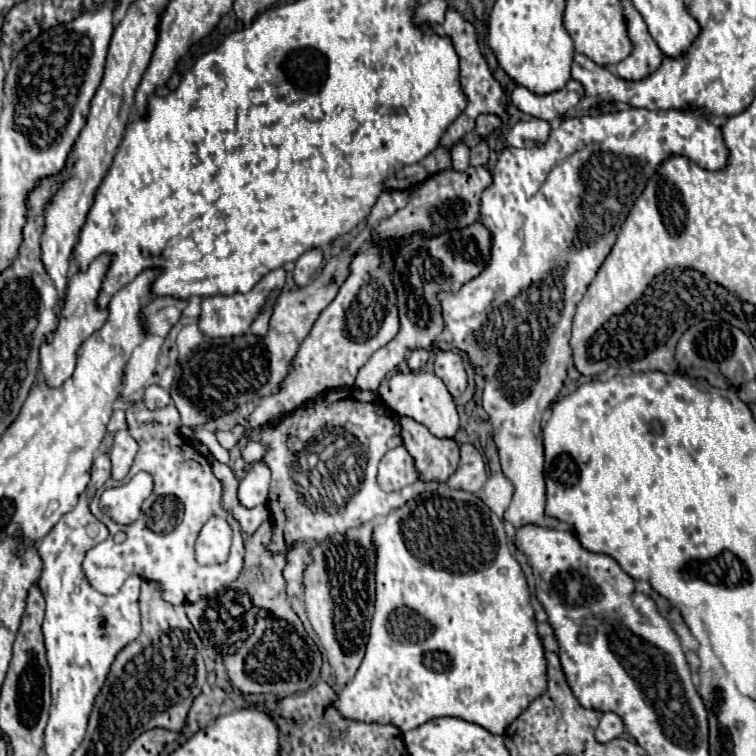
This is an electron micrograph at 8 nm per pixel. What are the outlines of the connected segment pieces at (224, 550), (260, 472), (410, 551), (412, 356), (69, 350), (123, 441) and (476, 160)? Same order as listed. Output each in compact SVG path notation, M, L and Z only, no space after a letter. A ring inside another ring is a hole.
M212 517L200 531L196 541L196 559L204 565L224 563L228 559L232 531L220 517Z
M254 463L246 477L240 483L238 499L244 507L252 509L256 505L266 503L268 499L268 485L270 485L270 469L264 463Z
M442 489L442 493L430 493L430 499L426 497L426 507L424 507L424 497L420 495L408 501L406 505L402 505L400 509L388 513L386 521L374 527L374 545L378 553L378 563L376 563L376 609L372 617L372 629L366 643L366 655L362 659L362 665L358 667L354 679L348 681L346 687L338 693L338 701L336 701L338 711L346 719L364 721L364 723L390 723L396 725L400 731L410 731L436 717L458 717L476 723L494 735L502 735L504 729L536 697L540 697L546 691L546 657L536 627L536 615L530 603L530 587L526 575L522 573L522 567L510 553L502 519L498 519L498 515L494 515L484 505L484 501L472 493Z
M428 349L408 351L408 369L420 371L420 369L424 369L424 365L426 365L428 359L430 359L430 351Z
M104 253L100 257L96 257L86 271L78 271L72 275L70 283L68 283L68 291L66 291L66 303L62 309L62 317L58 323L58 329L54 333L52 343L44 343L40 347L40 373L44 375L46 383L52 387L60 387L74 371L76 367L76 351L82 345L82 341L86 341L94 331L98 331L106 317L108 317L108 309L100 309L96 305L98 293L102 289L102 281L104 275L108 271L110 265L110 255Z
M118 431L114 435L114 445L110 449L110 461L112 461L112 479L124 479L130 471L130 465L136 455L136 441L130 437L128 431Z
M480 141L476 147L470 149L470 165L472 167L486 165L488 157L490 157L490 151L488 151L488 145L484 145L484 141Z

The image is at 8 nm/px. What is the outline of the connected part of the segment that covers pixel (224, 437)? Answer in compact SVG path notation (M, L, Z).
M238 425L238 427L234 427L234 431L228 431L228 433L216 431L216 437L218 437L218 441L220 441L222 447L230 449L230 447L234 447L234 445L244 437L244 427Z

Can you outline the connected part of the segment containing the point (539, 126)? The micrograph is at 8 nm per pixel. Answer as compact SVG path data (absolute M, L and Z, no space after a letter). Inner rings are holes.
M530 119L530 121L518 121L506 135L508 145L512 147L538 147L542 145L550 135L550 123L542 119Z

